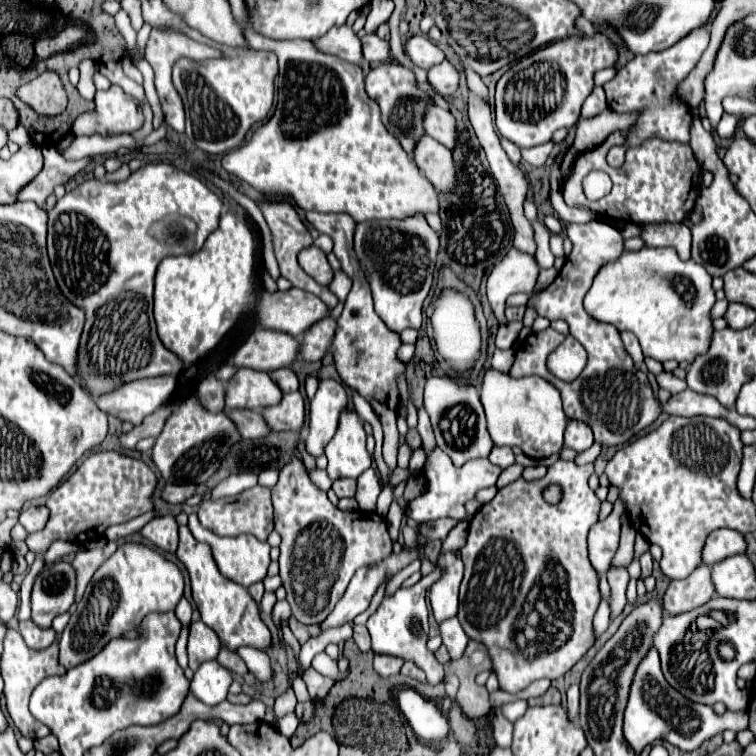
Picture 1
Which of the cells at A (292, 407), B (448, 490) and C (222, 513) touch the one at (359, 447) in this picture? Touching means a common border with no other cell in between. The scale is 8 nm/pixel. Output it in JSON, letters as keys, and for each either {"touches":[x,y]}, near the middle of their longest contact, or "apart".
{"A":"apart","B":"apart","C":"apart"}

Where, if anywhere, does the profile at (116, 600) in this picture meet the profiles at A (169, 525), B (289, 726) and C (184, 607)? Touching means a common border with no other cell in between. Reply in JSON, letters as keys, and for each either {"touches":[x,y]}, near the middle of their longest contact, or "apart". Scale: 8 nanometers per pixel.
{"A":{"touches":[154,547]},"B":"apart","C":{"touches":[177,602]}}

